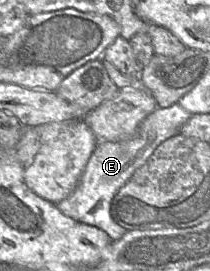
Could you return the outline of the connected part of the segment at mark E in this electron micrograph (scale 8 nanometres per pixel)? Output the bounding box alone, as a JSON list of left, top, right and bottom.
[55,103,191,241]

